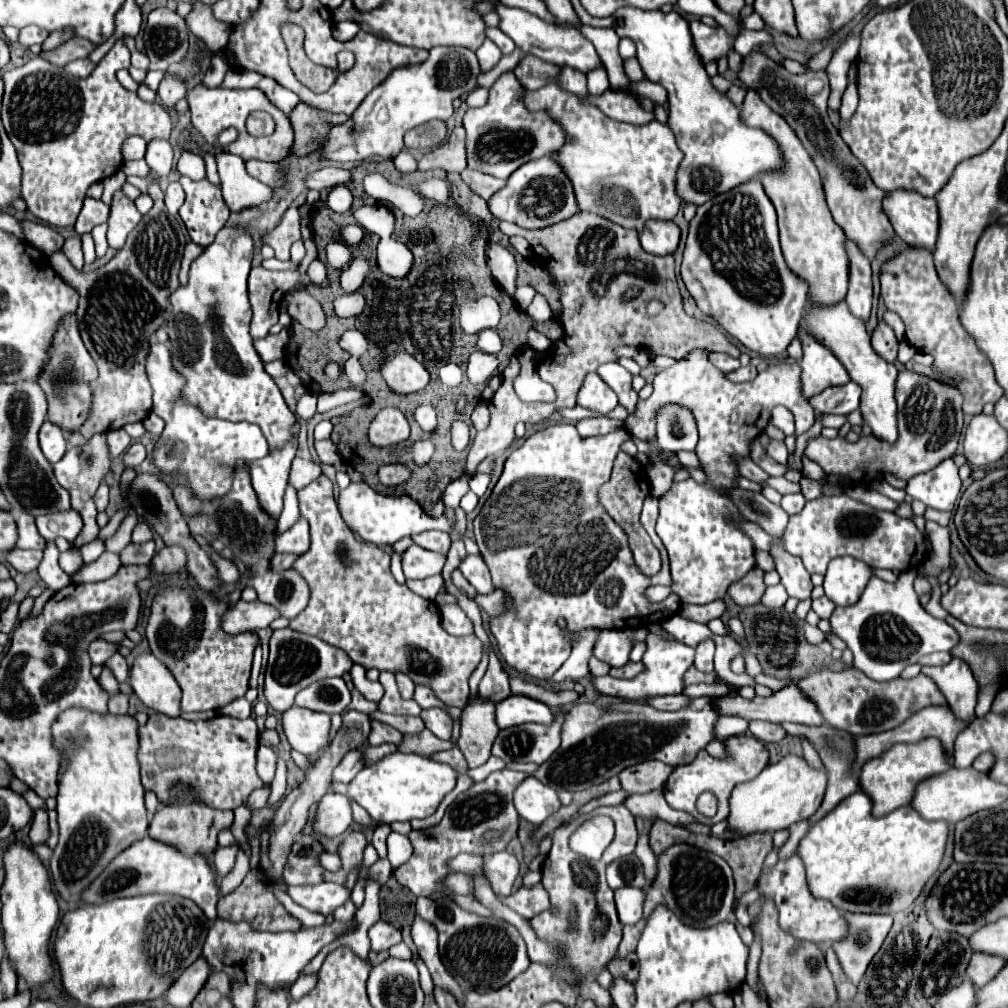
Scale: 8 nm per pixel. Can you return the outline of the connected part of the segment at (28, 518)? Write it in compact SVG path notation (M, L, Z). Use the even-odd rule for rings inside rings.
M28 513L16 515L18 525L18 549L44 549L44 539L40 537L34 517Z

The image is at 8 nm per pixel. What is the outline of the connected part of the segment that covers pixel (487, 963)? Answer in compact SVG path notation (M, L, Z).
M418 897L416 915L424 917L438 931L440 959L452 977L456 977L458 985L464 991L492 991L508 985L514 977L518 977L524 969L528 969L526 943L520 937L514 925L508 925L496 917L480 917L476 913L468 913L460 909L454 901L442 899L432 901L428 897Z

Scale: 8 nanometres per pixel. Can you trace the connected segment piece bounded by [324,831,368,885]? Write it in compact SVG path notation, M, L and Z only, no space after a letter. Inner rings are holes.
M354 831L350 835L346 835L346 839L338 845L338 855L342 859L342 867L336 873L324 871L324 881L344 885L348 873L362 863L362 853L364 853L366 845L368 845L368 841L366 841L366 835L362 831Z

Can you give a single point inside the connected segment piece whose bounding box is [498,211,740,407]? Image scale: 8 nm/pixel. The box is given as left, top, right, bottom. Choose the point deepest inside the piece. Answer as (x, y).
(581, 254)

